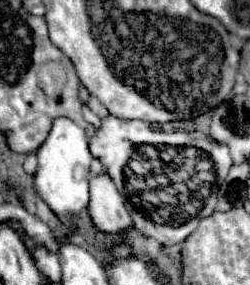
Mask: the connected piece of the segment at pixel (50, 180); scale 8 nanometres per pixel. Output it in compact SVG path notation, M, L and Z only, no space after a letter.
M56 119L48 139L36 151L38 169L34 173L34 191L36 195L52 209L60 221L72 221L82 211L88 209L88 169L92 155L88 151L88 137L84 131L70 119Z

